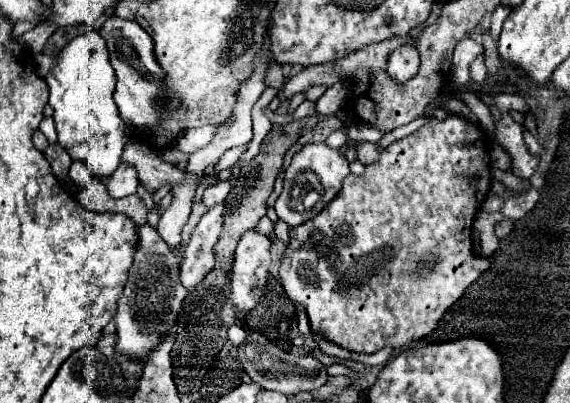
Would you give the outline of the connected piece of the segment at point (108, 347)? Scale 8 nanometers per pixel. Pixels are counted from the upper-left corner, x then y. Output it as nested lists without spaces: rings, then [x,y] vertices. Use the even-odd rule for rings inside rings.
[[[115,334],[103,336],[97,342],[97,350],[101,350],[101,354],[105,354],[105,356],[113,356],[115,354],[115,342],[117,342],[117,336]]]

